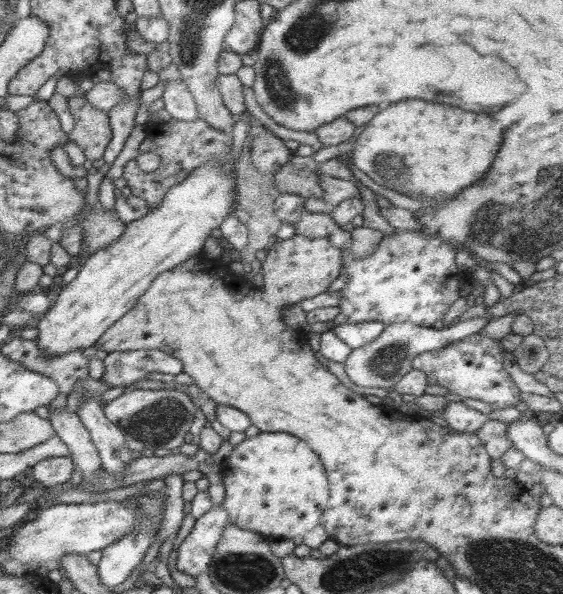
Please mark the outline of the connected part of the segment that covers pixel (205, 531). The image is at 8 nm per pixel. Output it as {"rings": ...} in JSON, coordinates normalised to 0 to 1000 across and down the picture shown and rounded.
{"rings":[[[380,848],[371,860],[348,874],[339,896],[318,919],[313,956],[343,973],[364,965],[375,936],[396,907],[400,882],[409,879],[405,862],[394,848]]]}

